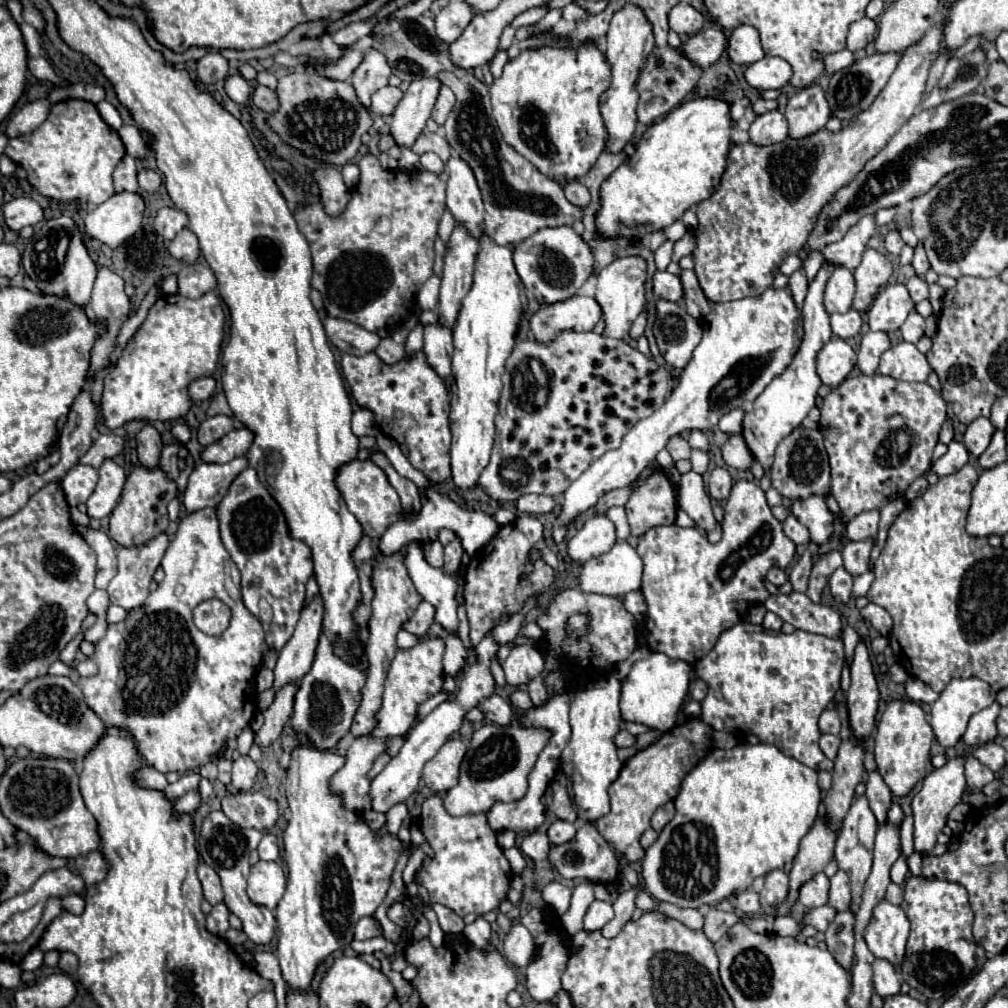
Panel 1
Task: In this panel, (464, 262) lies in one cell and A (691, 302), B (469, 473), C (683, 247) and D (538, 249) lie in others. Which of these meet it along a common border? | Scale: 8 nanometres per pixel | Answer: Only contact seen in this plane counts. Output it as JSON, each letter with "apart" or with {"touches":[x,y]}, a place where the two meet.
{"A":"apart","B":{"touches":[471,284]},"C":"apart","D":"apart"}

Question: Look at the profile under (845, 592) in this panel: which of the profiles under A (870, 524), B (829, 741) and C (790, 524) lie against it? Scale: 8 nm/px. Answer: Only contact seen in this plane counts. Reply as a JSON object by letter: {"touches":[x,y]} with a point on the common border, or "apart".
{"A":"apart","B":"apart","C":"apart"}

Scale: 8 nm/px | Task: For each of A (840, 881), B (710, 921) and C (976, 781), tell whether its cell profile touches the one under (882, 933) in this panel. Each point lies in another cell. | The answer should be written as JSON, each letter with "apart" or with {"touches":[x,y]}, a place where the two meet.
{"A":"apart","B":"apart","C":"apart"}

